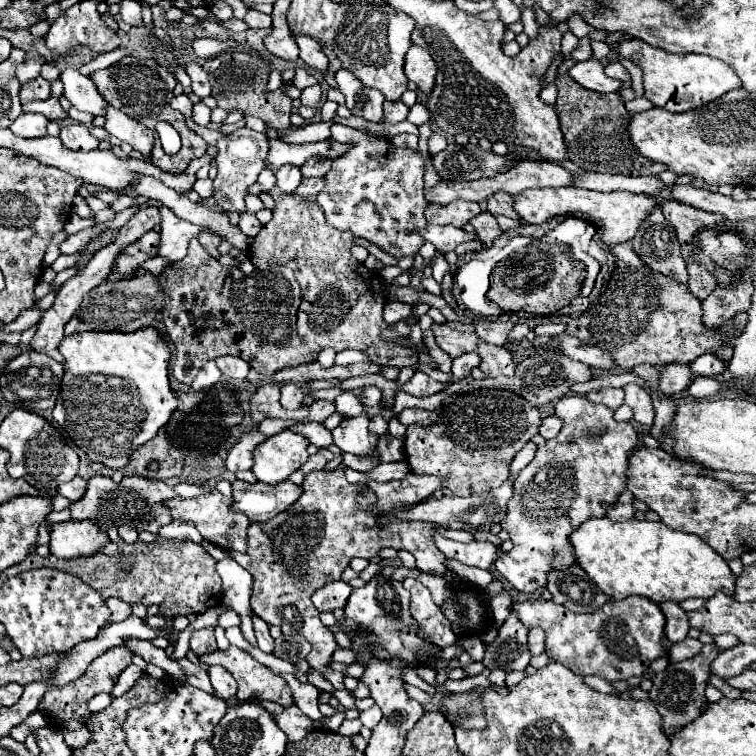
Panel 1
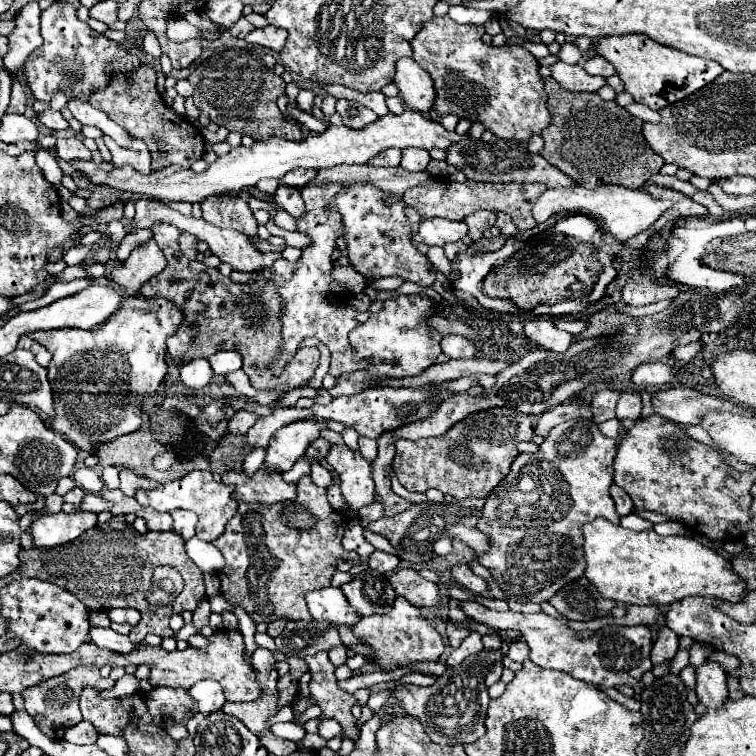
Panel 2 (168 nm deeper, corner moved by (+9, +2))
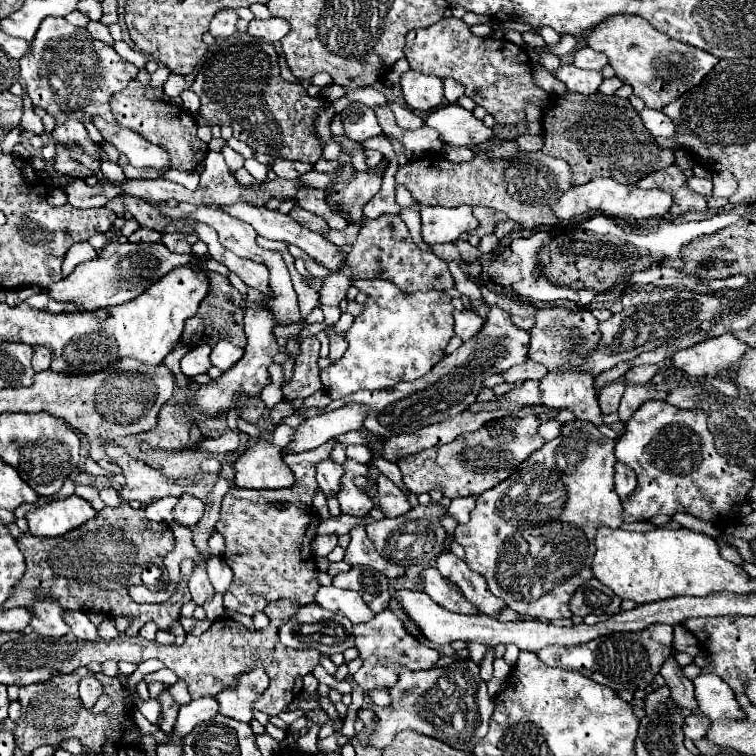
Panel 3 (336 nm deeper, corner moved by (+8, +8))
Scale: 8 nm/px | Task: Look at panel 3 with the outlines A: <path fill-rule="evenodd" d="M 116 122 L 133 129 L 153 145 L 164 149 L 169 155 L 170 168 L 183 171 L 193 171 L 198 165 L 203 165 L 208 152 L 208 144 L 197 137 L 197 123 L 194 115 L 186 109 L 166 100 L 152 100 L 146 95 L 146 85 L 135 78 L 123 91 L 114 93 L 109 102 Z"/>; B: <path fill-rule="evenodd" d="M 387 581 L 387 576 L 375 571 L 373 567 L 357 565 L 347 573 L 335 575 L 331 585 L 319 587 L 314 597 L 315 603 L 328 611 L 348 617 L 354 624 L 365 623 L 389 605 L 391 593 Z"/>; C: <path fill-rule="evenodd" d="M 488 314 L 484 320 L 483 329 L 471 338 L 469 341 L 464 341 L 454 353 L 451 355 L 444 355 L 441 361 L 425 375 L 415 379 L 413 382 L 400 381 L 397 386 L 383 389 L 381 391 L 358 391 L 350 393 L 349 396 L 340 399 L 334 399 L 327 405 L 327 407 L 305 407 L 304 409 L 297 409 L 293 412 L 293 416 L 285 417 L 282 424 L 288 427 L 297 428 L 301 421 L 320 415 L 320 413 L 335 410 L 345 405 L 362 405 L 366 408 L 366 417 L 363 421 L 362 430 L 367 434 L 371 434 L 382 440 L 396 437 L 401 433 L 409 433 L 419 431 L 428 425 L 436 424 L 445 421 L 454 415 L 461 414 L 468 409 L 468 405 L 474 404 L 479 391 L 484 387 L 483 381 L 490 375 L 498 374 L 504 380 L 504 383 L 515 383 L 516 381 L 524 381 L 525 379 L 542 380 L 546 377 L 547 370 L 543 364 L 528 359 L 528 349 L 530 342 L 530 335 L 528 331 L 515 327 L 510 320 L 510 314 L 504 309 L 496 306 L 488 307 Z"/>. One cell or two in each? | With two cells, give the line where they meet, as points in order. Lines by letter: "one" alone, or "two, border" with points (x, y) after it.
A: one
B: two, border (332, 585), (355, 591), (373, 614)
C: two, border (528, 359), (512, 367), (497, 373)

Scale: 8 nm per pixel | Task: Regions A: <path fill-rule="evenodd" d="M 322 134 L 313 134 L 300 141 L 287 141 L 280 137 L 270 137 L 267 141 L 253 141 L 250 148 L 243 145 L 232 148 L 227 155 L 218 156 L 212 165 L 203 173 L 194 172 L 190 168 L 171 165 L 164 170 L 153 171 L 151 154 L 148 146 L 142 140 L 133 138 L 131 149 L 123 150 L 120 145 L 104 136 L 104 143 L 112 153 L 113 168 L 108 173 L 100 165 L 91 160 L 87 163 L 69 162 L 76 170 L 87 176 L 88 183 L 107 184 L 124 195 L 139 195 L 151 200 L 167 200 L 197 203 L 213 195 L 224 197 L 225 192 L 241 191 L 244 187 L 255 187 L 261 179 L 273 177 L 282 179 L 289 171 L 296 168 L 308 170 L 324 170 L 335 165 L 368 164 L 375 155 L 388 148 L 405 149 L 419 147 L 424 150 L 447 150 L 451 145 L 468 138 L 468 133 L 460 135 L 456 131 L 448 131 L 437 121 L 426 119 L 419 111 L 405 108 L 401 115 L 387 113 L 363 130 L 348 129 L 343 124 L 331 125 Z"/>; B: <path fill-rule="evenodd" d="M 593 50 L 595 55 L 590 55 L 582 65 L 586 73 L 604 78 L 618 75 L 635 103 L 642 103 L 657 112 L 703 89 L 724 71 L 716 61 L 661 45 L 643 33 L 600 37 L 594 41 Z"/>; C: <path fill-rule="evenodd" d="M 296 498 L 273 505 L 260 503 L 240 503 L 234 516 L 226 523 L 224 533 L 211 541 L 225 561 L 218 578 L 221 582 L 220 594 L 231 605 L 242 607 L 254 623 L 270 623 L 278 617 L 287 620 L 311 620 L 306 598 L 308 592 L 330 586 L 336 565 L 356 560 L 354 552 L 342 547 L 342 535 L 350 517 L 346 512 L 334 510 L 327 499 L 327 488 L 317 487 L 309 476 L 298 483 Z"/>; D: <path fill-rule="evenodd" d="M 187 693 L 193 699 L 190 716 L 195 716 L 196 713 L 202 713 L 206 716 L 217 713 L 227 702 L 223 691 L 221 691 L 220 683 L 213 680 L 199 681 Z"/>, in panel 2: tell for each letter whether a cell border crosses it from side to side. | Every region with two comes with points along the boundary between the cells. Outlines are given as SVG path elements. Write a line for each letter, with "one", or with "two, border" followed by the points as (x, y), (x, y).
A: two, border (113, 166), (130, 166), (142, 174), (153, 172)
B: two, border (595, 54), (603, 56), (615, 68), (615, 74)
C: one
D: one

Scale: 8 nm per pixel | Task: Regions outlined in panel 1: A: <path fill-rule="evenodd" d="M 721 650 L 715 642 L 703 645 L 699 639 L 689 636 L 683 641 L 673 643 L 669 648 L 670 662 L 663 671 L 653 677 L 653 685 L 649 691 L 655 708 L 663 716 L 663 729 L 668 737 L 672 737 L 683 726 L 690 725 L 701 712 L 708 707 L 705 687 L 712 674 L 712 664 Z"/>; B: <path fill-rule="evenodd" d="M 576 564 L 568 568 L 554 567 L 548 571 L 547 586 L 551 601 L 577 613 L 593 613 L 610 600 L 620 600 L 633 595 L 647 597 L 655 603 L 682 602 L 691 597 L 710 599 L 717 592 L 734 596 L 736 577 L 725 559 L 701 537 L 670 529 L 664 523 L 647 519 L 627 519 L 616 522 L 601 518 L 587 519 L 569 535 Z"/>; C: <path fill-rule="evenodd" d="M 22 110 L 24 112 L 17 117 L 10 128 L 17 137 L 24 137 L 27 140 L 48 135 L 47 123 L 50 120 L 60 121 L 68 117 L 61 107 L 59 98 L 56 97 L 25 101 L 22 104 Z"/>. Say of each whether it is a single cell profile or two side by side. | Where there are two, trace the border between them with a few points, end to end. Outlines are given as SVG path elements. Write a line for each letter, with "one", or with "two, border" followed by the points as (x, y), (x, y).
A: two, border (703, 645), (700, 651), (691, 658), (670, 662)
B: two, border (576, 563), (593, 581), (610, 599)
C: two, border (24, 112), (37, 112), (50, 119)

